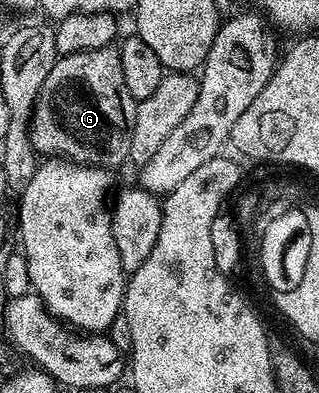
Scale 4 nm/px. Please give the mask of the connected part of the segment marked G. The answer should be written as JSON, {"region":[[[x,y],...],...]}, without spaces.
{"region":[[[114,44],[101,47],[97,51],[83,51],[81,53],[69,53],[60,56],[55,62],[53,71],[49,71],[49,79],[41,87],[39,97],[35,101],[35,110],[31,112],[30,138],[31,145],[36,154],[42,155],[47,159],[63,158],[74,161],[76,165],[89,165],[96,169],[114,170],[114,165],[119,165],[122,161],[126,162],[131,156],[131,129],[135,125],[135,111],[137,102],[133,95],[129,95],[129,87],[125,87],[125,74],[121,72],[121,55]]]}

